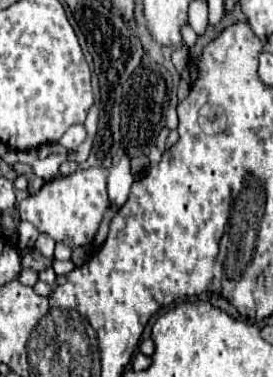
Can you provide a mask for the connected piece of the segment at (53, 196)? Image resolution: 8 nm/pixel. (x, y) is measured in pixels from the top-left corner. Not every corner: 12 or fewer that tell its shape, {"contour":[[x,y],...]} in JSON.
{"contour":[[106,168],[58,176],[20,218],[70,248],[94,240]]}

